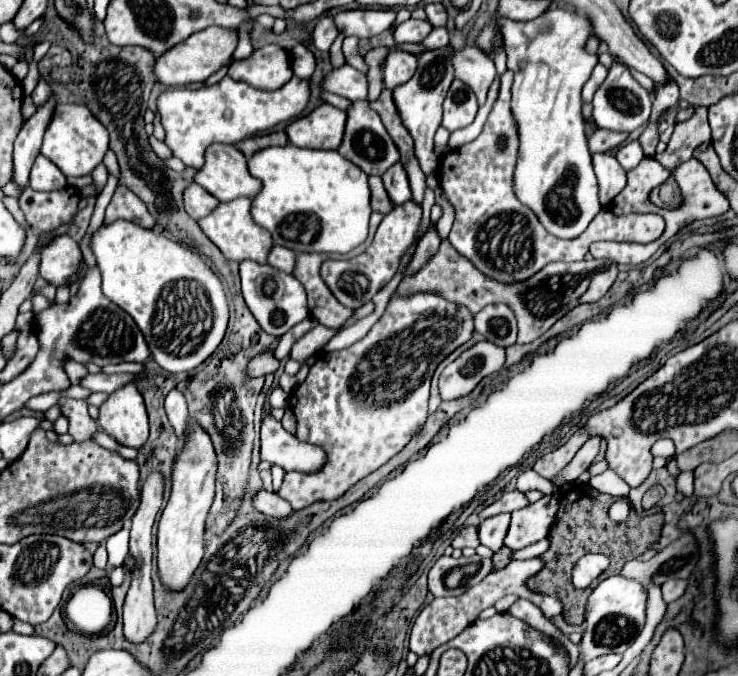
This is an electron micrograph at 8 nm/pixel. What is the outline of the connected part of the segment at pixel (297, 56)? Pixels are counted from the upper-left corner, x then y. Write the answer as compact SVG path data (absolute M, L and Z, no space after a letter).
M296 45L290 51L290 65L292 65L292 71L294 71L296 77L310 79L312 73L314 73L314 69L316 69L316 57L304 45Z

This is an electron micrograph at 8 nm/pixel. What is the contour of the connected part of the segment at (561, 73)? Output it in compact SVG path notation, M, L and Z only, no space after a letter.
M554 7L532 21L514 21L508 17L500 17L500 25L508 53L508 69L514 71L512 113L520 129L520 151L514 173L516 197L538 215L548 233L560 239L574 239L602 211L602 205L598 201L598 183L586 145L580 99L580 91L588 81L594 65L598 63L596 55L588 55L584 51L584 43L590 37L592 27L584 17L562 7Z

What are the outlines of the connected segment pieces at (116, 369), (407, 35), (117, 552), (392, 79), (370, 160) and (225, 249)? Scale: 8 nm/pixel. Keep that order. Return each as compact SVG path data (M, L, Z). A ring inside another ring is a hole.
M118 363L118 365L106 365L102 367L104 373L140 373L144 365L140 363Z
M408 19L400 23L394 29L394 41L396 45L404 43L420 43L424 37L428 37L432 31L432 25L428 21L418 21L418 19Z
M120 529L118 533L110 535L106 539L106 547L108 547L108 567L106 567L106 573L110 573L112 567L122 565L126 555L128 555L128 531Z
M392 49L390 55L386 57L386 65L384 65L384 87L386 89L394 89L402 83L406 83L414 71L418 67L418 57L402 51L402 49Z
M356 101L352 105L352 109L346 111L348 113L348 121L346 121L346 133L344 133L344 141L338 149L338 153L352 161L354 165L358 165L366 175L384 175L386 169L390 165L394 165L396 161L400 161L400 153L394 145L394 141L390 139L388 131L384 129L380 117L368 109L368 101Z
M240 197L240 199L234 199L234 201L222 203L208 217L200 219L198 225L206 233L206 237L212 239L212 243L222 251L222 255L226 259L238 261L238 263L250 259L250 261L256 261L256 263L264 265L274 243L272 243L270 233L254 223L254 219L250 215L250 205L252 205L252 201L248 197Z

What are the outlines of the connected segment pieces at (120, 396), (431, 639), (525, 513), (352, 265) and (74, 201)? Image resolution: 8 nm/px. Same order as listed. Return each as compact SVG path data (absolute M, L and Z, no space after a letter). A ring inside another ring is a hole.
M126 383L100 405L100 429L118 443L140 449L148 439L148 415L144 399L134 383Z
M528 559L528 561L520 561L520 563L508 563L504 569L492 571L488 577L484 577L478 585L474 585L472 589L468 589L464 595L458 597L444 597L444 599L434 599L432 603L428 603L418 619L414 621L412 633L410 633L410 651L424 655L424 653L432 653L436 647L448 643L450 639L454 639L460 631L464 631L468 625L472 625L476 621L476 617L480 615L480 611L484 611L486 607L492 607L498 599L506 597L506 595L516 595L522 599L532 601L536 607L542 609L546 619L552 619L554 615L562 613L562 605L560 601L556 601L556 597L548 597L548 595L540 595L540 593L532 593L524 581L534 575L538 569L542 567L540 559Z
M542 497L524 509L512 512L512 523L506 535L510 549L522 549L546 537L548 527L556 515L558 497Z
M408 201L404 205L396 205L380 223L376 237L372 241L372 245L360 253L358 257L346 259L346 261L326 261L322 265L322 277L328 283L330 291L334 293L334 297L348 309L358 309L364 303L372 301L372 297L396 275L400 259L406 255L406 251L416 245L418 237L416 233L420 231L422 225L422 207L414 201ZM364 277L368 279L368 289L364 291Z
M70 185L56 191L34 191L26 187L20 195L20 209L34 229L48 231L64 225L64 221L76 213L78 201L80 193Z

